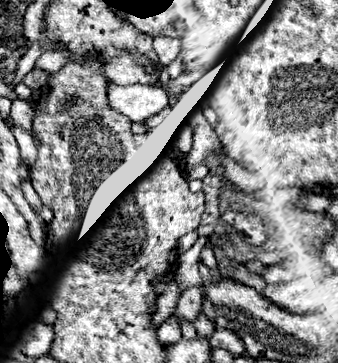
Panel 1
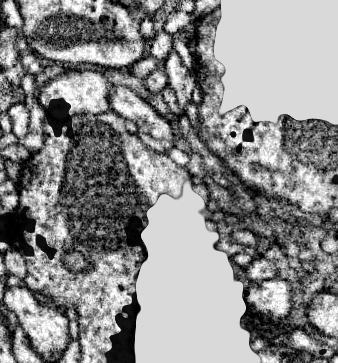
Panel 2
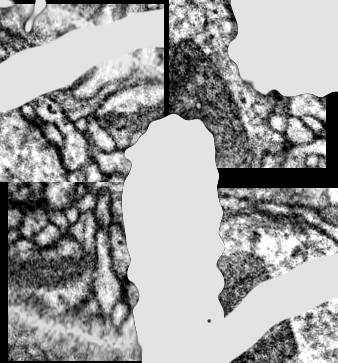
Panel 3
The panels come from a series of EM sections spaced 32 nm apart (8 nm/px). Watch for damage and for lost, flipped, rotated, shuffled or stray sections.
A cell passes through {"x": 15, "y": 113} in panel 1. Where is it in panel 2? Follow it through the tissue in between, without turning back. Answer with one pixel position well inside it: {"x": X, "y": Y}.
{"x": 20, "y": 115}

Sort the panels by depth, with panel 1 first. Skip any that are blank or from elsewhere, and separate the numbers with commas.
1, 3, 2

